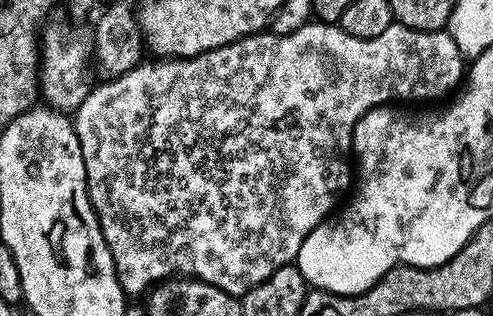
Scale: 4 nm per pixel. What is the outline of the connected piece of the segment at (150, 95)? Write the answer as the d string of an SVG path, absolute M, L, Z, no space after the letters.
M310 20L290 34L249 34L229 46L196 54L194 58L149 61L153 62L142 61L123 76L102 81L102 86L94 85L75 112L77 135L83 148L89 199L107 240L107 248L111 248L119 284L129 296L141 294L145 289L146 293L174 275L197 278L201 282L219 287L223 292L240 296L247 293L252 286L267 280L267 276L271 276L271 272L275 272L280 266L290 265L296 259L303 240L307 240L309 233L338 209L342 201L341 193L350 189L353 133L358 120L369 110L394 100L414 98L417 101L414 103L417 104L433 104L436 103L433 102L436 98L448 99L462 85L463 75L467 70L466 59L461 57L455 40L448 32L412 30L394 24L387 28L387 32L374 38L356 38L344 34L340 25L320 20Z

